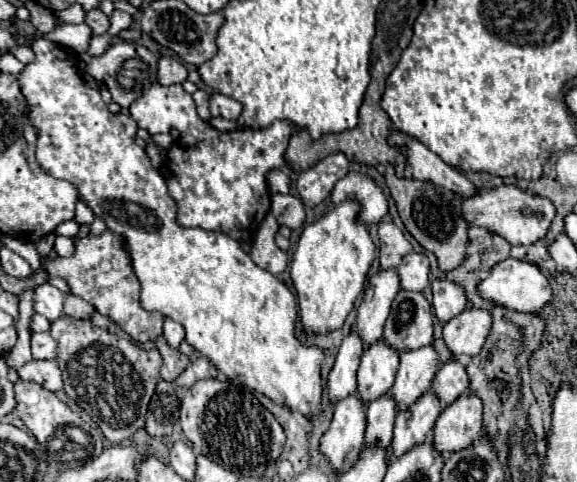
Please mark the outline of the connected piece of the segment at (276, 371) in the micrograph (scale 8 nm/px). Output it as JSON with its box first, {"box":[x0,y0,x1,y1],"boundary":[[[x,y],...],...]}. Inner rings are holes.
{"box":[17,38,323,418],"boundary":[[[39,38],[33,42],[31,50],[35,52],[35,60],[25,64],[17,78],[29,106],[29,120],[39,132],[35,158],[43,172],[71,182],[79,192],[79,200],[83,200],[93,214],[105,222],[107,230],[125,238],[133,272],[141,284],[141,306],[179,322],[185,328],[185,342],[209,358],[229,380],[243,382],[271,398],[275,404],[289,404],[307,418],[317,416],[323,392],[323,350],[303,346],[293,336],[297,302],[291,290],[277,276],[259,268],[231,236],[179,226],[177,204],[167,192],[165,178],[157,168],[153,168],[147,152],[135,144],[135,120],[125,114],[109,112],[101,94],[85,84],[75,64],[69,60],[71,50],[67,46]]]}

